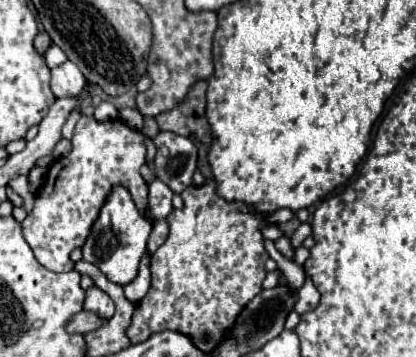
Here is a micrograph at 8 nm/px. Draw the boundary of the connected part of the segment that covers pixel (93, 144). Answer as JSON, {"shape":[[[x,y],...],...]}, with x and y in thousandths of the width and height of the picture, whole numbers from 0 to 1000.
{"shape":[[[192,328],[173,384],[168,434],[130,451],[111,485],[106,518],[87,541],[77,591],[53,619],[58,669],[67,675],[87,725],[120,759],[173,759],[178,731],[168,725],[168,703],[202,686],[250,552],[260,552],[269,518],[279,513],[298,518],[313,535],[327,580],[346,591],[356,574],[356,518],[337,490],[337,468],[346,457],[351,406],[341,373],[308,356],[288,333],[236,339],[226,328]]]}

